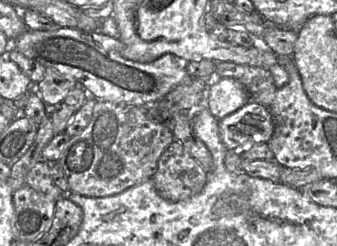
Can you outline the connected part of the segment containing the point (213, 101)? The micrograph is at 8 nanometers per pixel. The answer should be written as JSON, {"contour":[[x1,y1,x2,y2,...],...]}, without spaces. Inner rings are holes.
{"contour":[[231,78,213,80,206,89,206,107,218,120,251,101,241,83]]}

